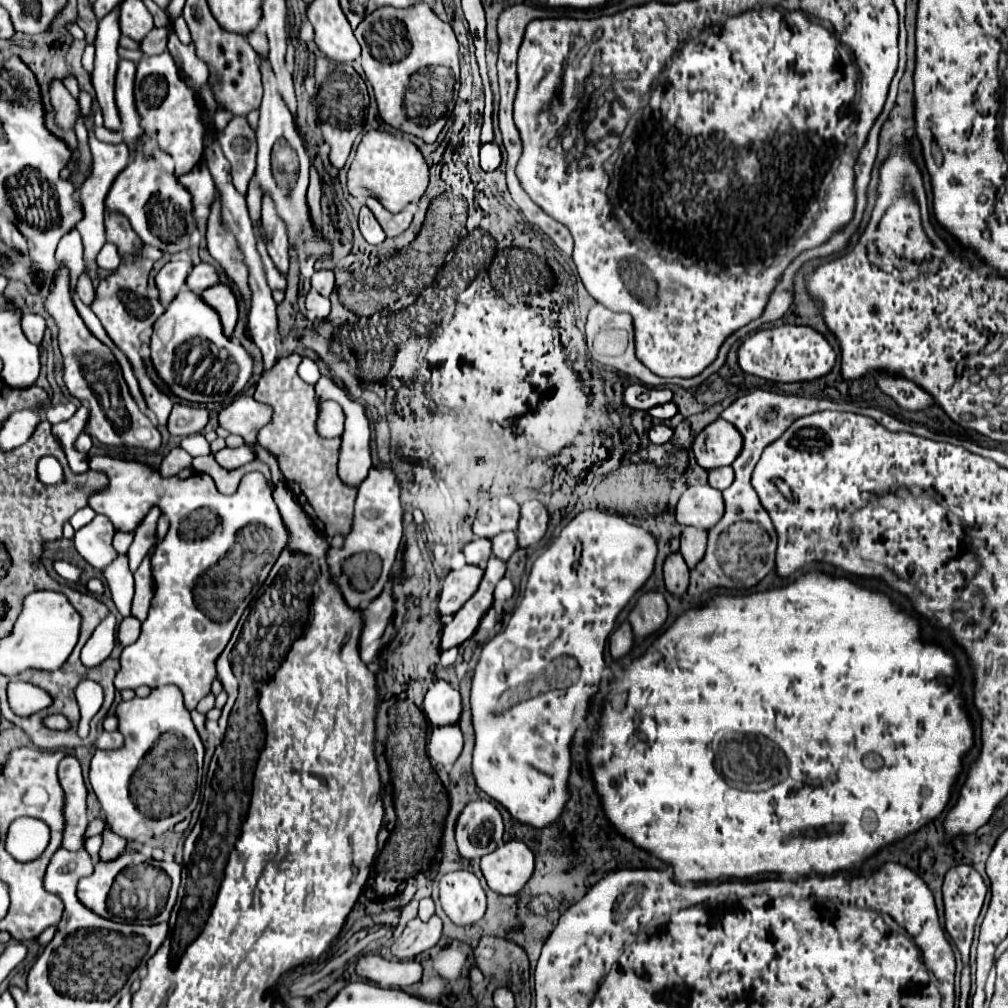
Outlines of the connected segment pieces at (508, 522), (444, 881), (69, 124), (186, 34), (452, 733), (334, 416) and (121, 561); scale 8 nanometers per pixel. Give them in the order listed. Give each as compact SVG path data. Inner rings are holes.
M496 497L478 509L472 531L476 537L492 539L504 531L516 531L518 519L520 505L512 497Z
M468 869L446 873L440 879L440 905L456 925L466 927L482 919L486 895L478 877Z
M52 79L50 83L50 101L54 107L56 125L64 131L74 131L76 119L80 115L80 105L58 79Z
M179 17L173 22L175 32L180 39L180 41L184 44L189 44L191 40L191 35L189 28L184 20L184 18Z
M456 723L432 727L430 739L426 745L426 753L434 763L438 763L446 771L450 771L450 767L458 759L460 751L462 751L462 731Z
M324 401L318 405L318 423L316 429L322 437L334 439L344 433L344 411L334 401Z
M118 555L108 567L102 569L102 573L117 610L123 617L130 616L135 585L128 565L128 555Z

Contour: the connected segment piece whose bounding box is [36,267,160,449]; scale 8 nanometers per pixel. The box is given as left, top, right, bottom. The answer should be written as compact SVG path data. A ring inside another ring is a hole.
M60 267L54 281L46 285L46 289L38 287L38 295L46 297L44 309L46 313L56 321L58 327L58 347L64 357L64 385L72 397L88 405L90 417L84 427L84 433L90 433L104 445L130 445L130 447L146 447L146 449L156 449L160 447L160 433L158 429L150 423L150 419L138 409L134 399L130 397L128 385L120 373L118 363L114 361L112 351L96 339L90 329L84 325L82 317L78 315L74 301L72 301L72 291L70 291L70 275L66 267ZM86 355L90 355L94 361L86 361ZM98 365L110 367L108 375L96 375L94 369Z

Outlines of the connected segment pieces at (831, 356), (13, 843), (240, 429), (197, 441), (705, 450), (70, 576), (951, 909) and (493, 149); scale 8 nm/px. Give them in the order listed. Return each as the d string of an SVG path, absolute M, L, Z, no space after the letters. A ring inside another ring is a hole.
M776 325L758 329L738 347L738 365L744 373L768 379L768 381L810 381L826 375L836 363L836 353L828 341L812 327L802 325Z
M22 817L8 829L6 851L18 861L30 861L42 855L50 841L50 829L40 819Z
M240 395L232 405L220 411L218 423L234 435L240 435L248 445L256 445L258 431L270 421L272 409L254 401L252 397Z
M196 433L196 435L190 435L190 437L184 437L180 447L192 455L192 457L200 457L200 455L210 455L210 443L204 439L202 433Z
M716 419L696 435L692 451L702 469L726 467L732 465L742 451L742 435L728 421Z
M54 561L54 571L56 571L62 579L66 579L66 581L70 581L70 583L76 583L78 577L80 577L80 567L76 567L76 565L68 563L68 561Z
M956 865L952 867L946 877L944 877L944 885L942 885L942 895L944 895L944 925L946 925L946 931L950 933L952 941L956 943L958 951L962 953L964 961L966 961L966 955L970 953L970 943L972 943L972 935L974 935L974 925L976 925L976 919L980 915L980 909L982 909L982 903L984 903L984 897L986 897L986 883L984 879L980 877L980 873L970 867L970 865Z
M492 141L492 143L482 143L480 147L480 165L484 171L494 171L498 169L502 161L502 155L500 155L500 147Z

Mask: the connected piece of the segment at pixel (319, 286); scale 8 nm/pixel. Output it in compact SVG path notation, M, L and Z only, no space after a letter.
M327 269L316 271L314 276L311 278L311 285L322 296L329 297L335 289L334 272Z

